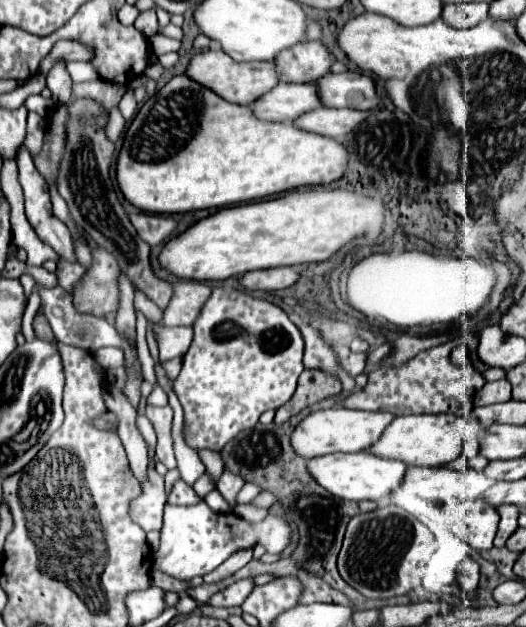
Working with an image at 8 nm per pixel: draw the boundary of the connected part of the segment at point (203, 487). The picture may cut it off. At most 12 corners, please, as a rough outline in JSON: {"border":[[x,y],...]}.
{"border":[[209,475],[193,485],[199,499],[203,499],[209,491],[213,491]]}

